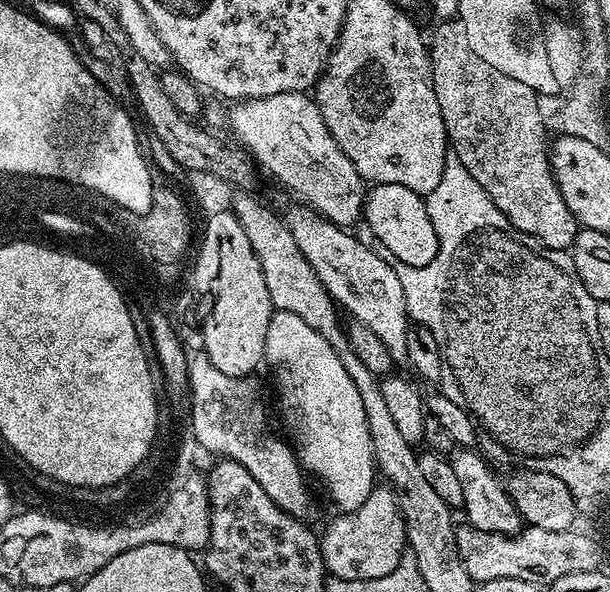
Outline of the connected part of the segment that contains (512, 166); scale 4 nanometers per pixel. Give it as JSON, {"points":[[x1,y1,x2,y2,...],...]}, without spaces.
{"points":[[448,19,440,23,436,34,430,37,430,56,434,95,438,95,438,107,442,111,455,160,466,167,470,175,474,175,474,179,486,191,486,195,490,195,498,211,507,215,510,223,518,227,518,231,538,239,551,249,571,250,578,232,578,222,570,207,566,207,566,199,562,199,562,191,552,173,550,136,544,130,544,117,536,102,539,101,537,94,477,55,463,25,455,20]]}

